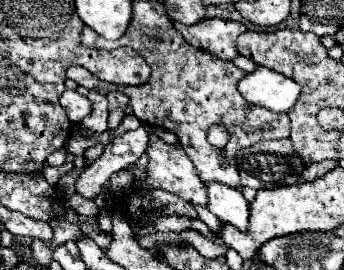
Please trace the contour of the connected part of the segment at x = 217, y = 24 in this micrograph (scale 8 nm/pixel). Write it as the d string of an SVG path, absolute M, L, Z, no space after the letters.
M204 19L190 27L182 23L174 23L174 27L182 33L182 37L190 45L206 49L212 55L228 61L238 57L236 37L240 37L246 31L242 23L228 21L228 19Z

